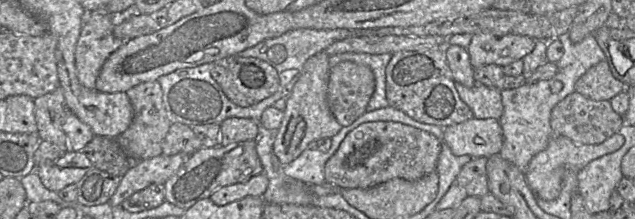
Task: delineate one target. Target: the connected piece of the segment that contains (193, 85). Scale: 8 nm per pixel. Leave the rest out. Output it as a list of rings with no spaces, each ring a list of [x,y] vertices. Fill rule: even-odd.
[[[213,62],[202,64],[193,68],[182,68],[158,78],[163,91],[163,105],[168,119],[172,124],[181,123],[188,126],[221,124],[231,117],[248,118],[260,124],[262,113],[273,106],[283,97],[288,97],[296,82],[286,85],[259,103],[240,107],[234,104],[222,91],[220,85],[212,78],[211,68]]]

